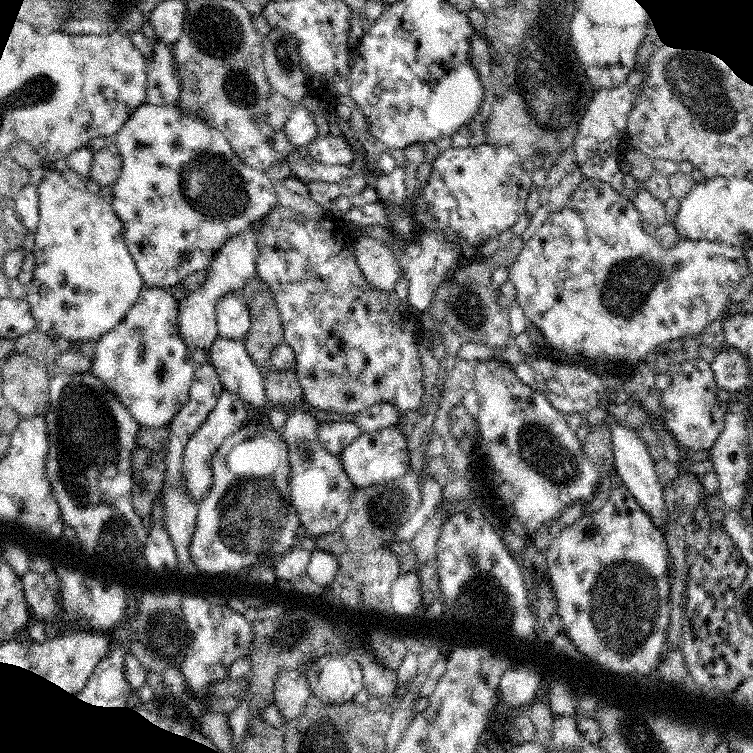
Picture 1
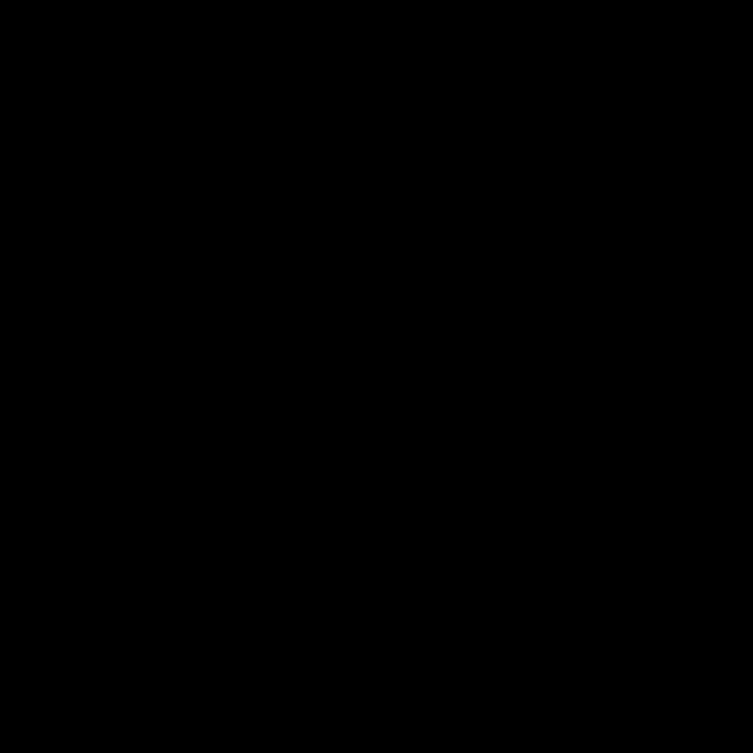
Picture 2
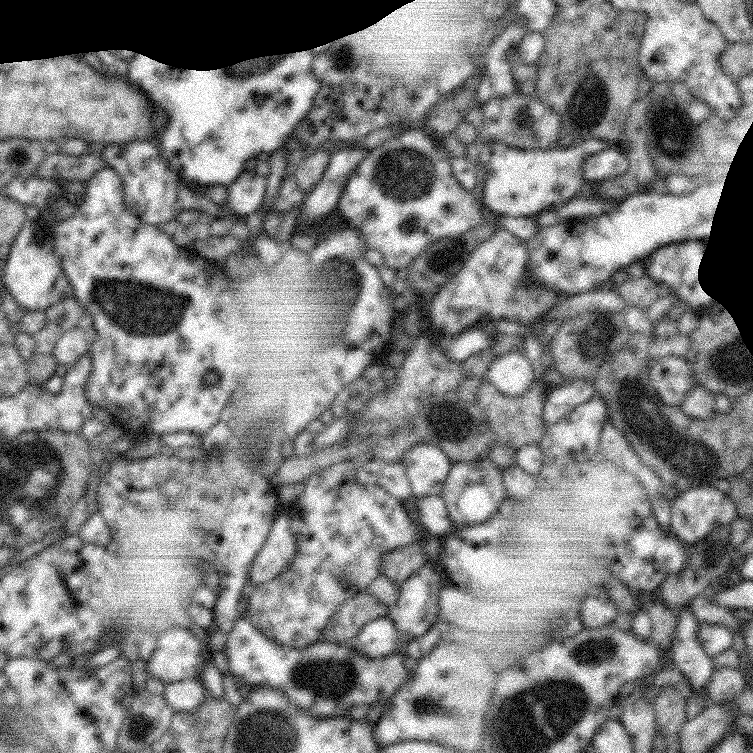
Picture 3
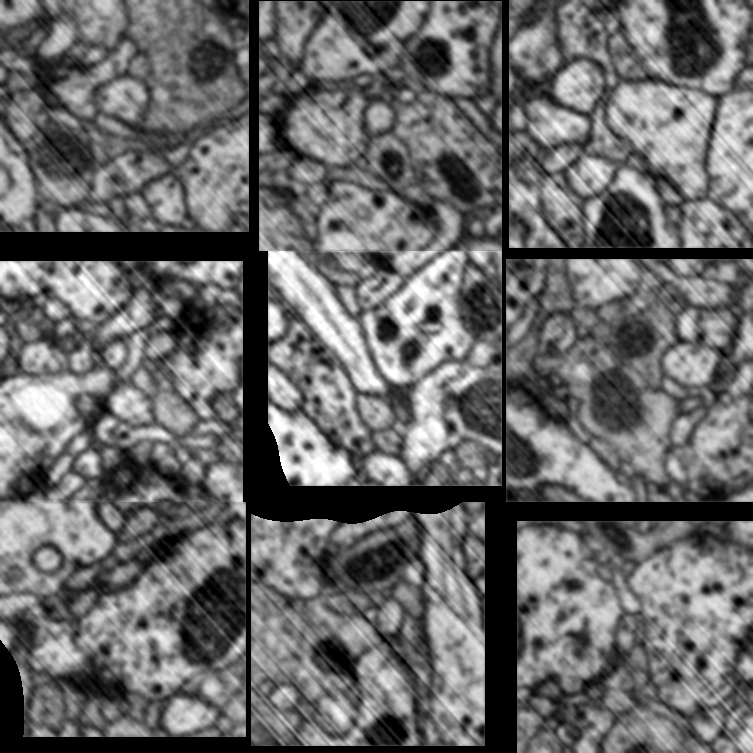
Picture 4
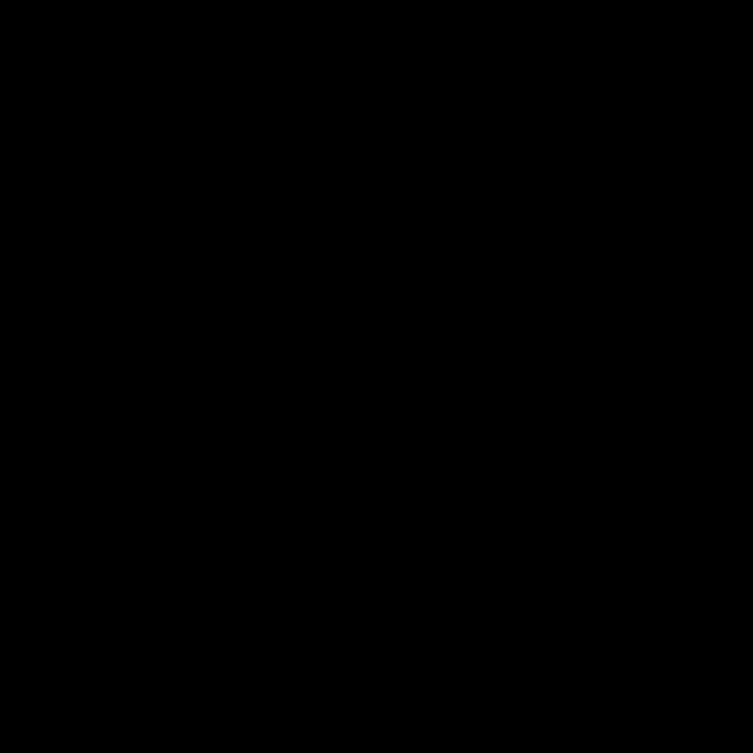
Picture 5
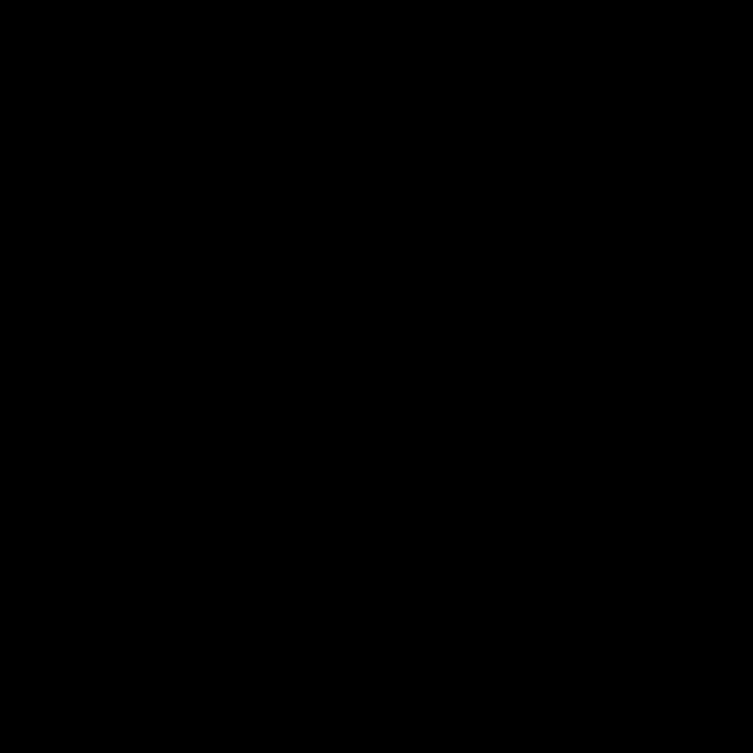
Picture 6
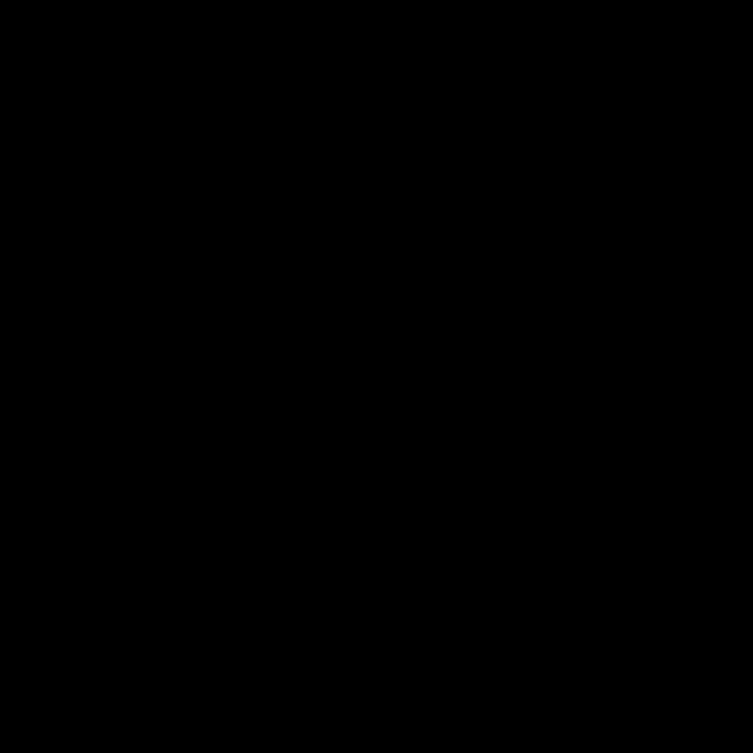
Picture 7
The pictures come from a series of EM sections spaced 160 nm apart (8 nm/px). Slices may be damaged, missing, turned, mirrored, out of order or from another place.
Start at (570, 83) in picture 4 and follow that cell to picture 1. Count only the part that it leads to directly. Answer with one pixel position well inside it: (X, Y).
(229, 414)

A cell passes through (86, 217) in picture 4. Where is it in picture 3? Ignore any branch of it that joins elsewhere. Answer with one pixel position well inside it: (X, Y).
(511, 374)

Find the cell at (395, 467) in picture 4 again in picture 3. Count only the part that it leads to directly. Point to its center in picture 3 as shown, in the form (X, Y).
(246, 194)

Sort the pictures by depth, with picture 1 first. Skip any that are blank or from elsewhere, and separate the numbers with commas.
1, 3, 4

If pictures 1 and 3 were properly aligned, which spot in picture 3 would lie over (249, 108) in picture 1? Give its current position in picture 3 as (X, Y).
(181, 738)

